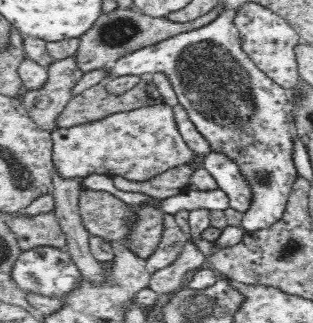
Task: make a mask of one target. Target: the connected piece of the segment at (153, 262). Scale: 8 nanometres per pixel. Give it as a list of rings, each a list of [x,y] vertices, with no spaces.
[[[164,214],[162,225],[161,240],[155,252],[145,259],[145,268],[151,274],[169,266],[181,254],[185,242],[191,237],[179,228],[172,214]]]

